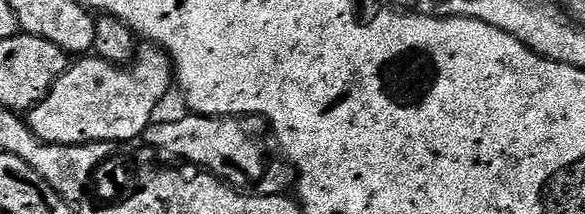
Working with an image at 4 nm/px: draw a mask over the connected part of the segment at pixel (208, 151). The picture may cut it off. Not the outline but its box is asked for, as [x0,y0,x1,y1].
[144,113,296,195]

